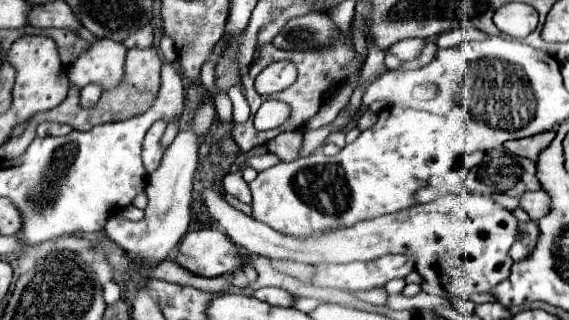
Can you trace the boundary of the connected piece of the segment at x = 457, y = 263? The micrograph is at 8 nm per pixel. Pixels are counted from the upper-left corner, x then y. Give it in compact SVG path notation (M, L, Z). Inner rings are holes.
M203 189L201 197L213 221L217 221L231 241L249 253L263 255L269 259L289 259L299 263L351 263L351 261L371 261L383 255L399 253L415 257L417 273L429 281L431 275L439 279L439 285L459 297L469 297L473 293L485 293L503 279L509 277L513 259L509 259L509 249L519 237L519 219L513 211L499 205L489 195L439 195L431 203L413 205L393 215L383 215L377 219L361 221L353 227L327 231L321 237L295 239L291 235L277 233L265 223L255 221L249 215L233 209L219 193Z

